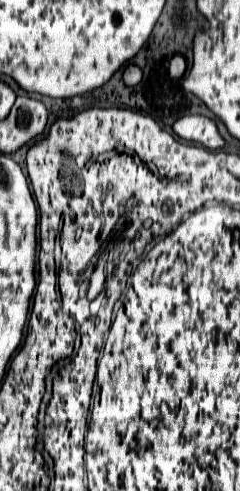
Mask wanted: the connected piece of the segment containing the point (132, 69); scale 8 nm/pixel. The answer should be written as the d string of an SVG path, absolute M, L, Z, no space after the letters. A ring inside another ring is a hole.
M128 65L128 67L124 69L124 73L122 73L124 85L136 85L140 79L142 79L142 71L140 71L140 67L136 67L136 65Z

